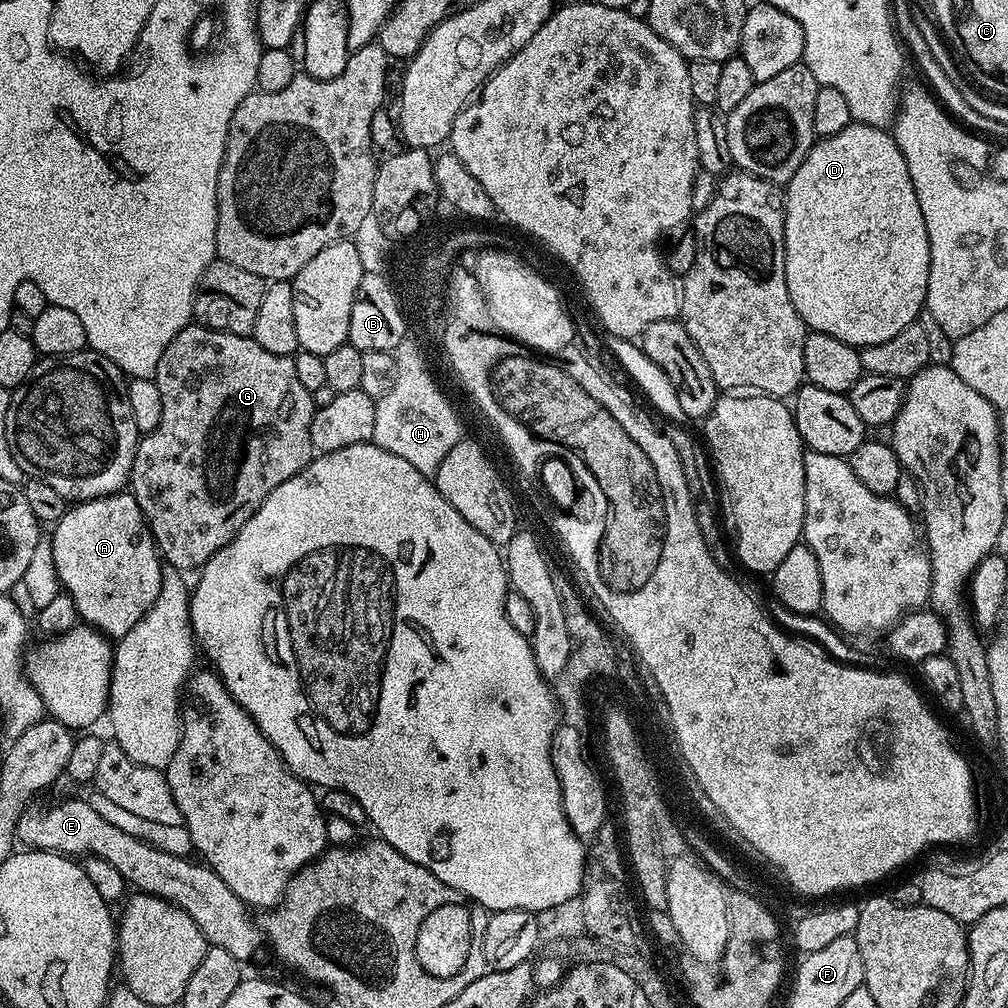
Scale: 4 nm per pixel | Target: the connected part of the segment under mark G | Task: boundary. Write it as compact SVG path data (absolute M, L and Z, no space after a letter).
M192 322L187 328L181 328L180 333L164 346L162 358L156 360L155 382L162 394L162 418L152 432L143 433L136 441L136 453L132 463L130 477L130 491L132 497L144 515L144 521L152 532L152 539L156 541L157 549L167 567L177 570L193 568L199 570L204 567L210 557L222 546L226 546L250 522L250 518L266 502L266 498L282 482L299 476L314 459L314 449L310 442L310 422L312 421L312 394L308 384L303 384L294 370L292 356L270 354L270 350L262 350L258 342L251 335L241 334L236 330L217 330L209 328L200 322Z

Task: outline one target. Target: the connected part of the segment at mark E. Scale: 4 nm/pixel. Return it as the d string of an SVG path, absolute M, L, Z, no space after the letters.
M87 799L60 800L57 804L52 804L49 808L42 809L41 812L26 811L17 824L16 835L21 841L24 839L28 843L25 845L32 850L59 852L69 858L84 858L87 856L106 858L106 862L110 862L110 866L115 866L122 874L125 882L131 887L133 884L133 889L136 892L149 892L152 896L168 900L170 903L186 910L194 919L194 922L198 923L198 928L202 930L202 934L208 940L209 945L226 950L235 960L241 962L251 961L255 954L252 948L263 945L263 931L257 921L255 924L252 920L249 907L237 898L237 895L230 890L226 882L219 878L216 872L208 865L197 861L194 861L194 863L192 862L193 859L175 856L165 852L165 850L156 849L154 846L147 844L146 841L140 841L136 837L131 837L130 834L123 833L113 823L106 822L88 804Z

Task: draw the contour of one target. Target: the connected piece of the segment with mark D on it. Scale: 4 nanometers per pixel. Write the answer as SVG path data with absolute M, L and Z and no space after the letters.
M853 122L838 130L838 134L817 139L806 154L802 166L794 170L794 178L788 180L783 197L786 290L790 290L790 302L794 302L794 310L798 310L811 331L830 334L830 338L838 338L838 342L846 342L859 350L866 346L878 346L878 342L887 342L894 338L894 334L902 334L906 326L917 323L919 316L916 315L925 311L928 299L930 238L926 234L926 218L922 218L922 206L918 206L918 194L914 190L906 158L902 158L902 150L898 150L896 137L891 131Z

